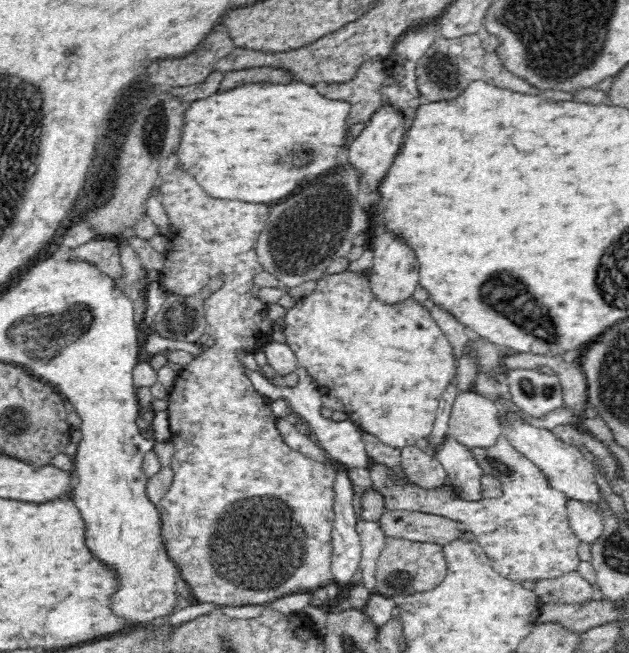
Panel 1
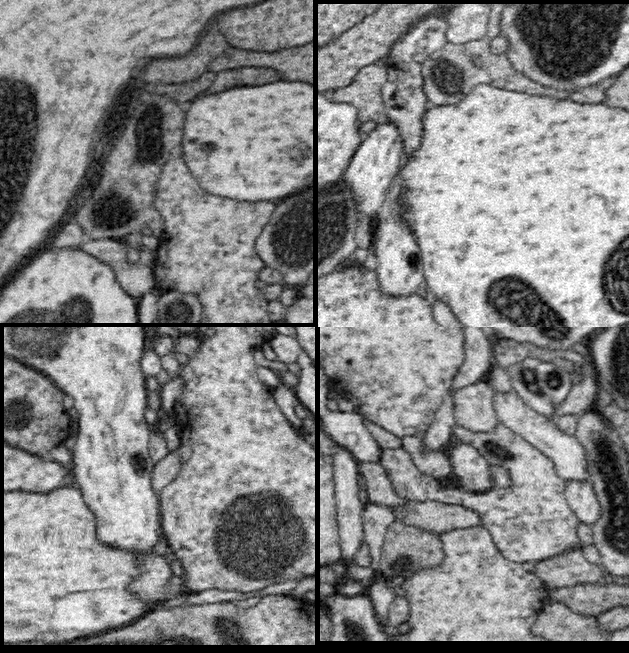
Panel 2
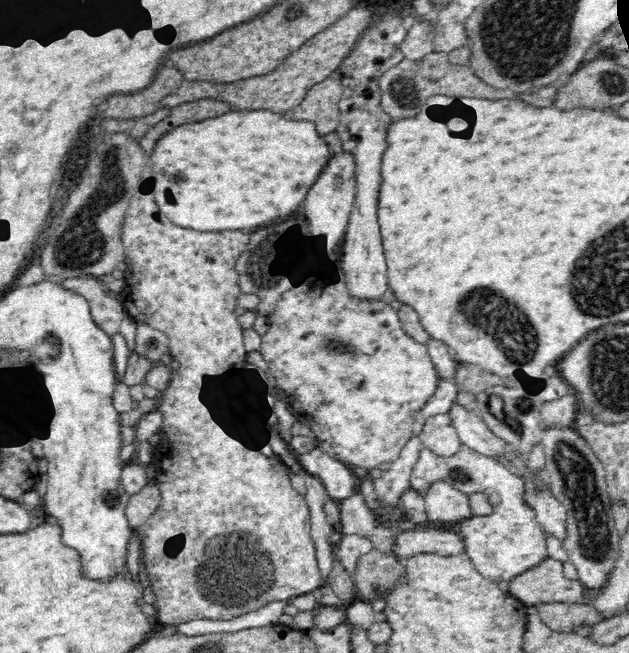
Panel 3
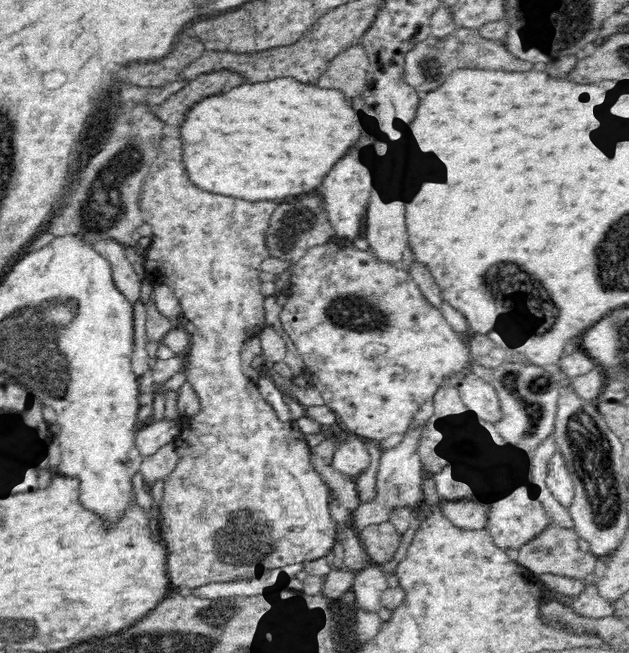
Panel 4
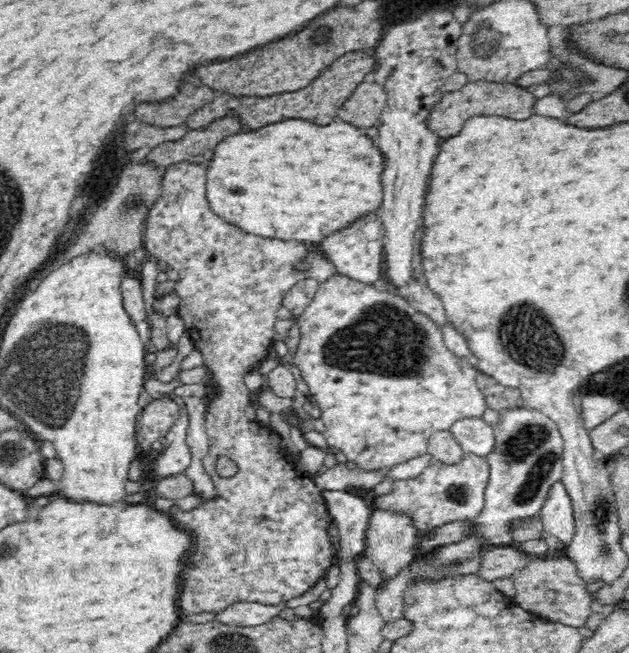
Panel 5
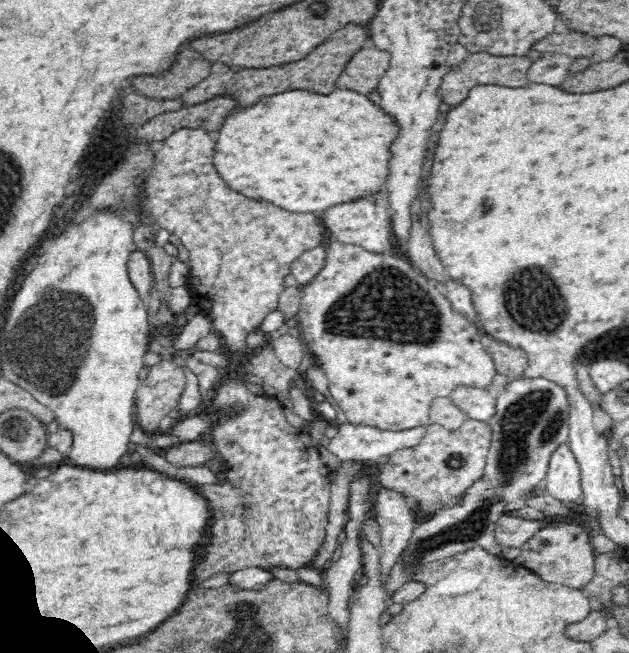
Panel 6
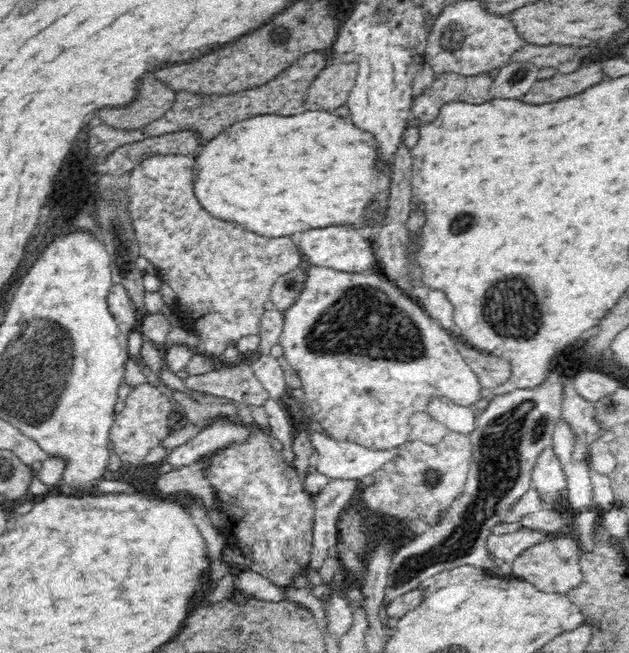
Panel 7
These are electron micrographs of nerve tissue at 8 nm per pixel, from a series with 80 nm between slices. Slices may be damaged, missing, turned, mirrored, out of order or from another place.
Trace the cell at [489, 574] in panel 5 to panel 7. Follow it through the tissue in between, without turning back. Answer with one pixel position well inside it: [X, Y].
[507, 548]

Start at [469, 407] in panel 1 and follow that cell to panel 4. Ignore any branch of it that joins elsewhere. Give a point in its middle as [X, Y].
[447, 406]

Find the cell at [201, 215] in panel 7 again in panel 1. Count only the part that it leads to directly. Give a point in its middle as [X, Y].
[248, 521]

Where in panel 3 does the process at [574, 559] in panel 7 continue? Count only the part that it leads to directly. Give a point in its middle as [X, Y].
[544, 583]

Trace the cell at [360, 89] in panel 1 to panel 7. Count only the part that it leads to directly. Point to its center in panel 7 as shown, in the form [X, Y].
[331, 88]

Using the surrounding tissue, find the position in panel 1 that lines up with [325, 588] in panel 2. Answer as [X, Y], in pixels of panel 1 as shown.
[320, 600]

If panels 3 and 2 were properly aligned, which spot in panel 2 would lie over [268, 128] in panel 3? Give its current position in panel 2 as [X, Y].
[306, 101]

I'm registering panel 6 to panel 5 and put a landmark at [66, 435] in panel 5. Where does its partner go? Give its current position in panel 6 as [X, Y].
[71, 407]

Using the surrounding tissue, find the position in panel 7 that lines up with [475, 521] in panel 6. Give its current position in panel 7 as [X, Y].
[462, 537]

